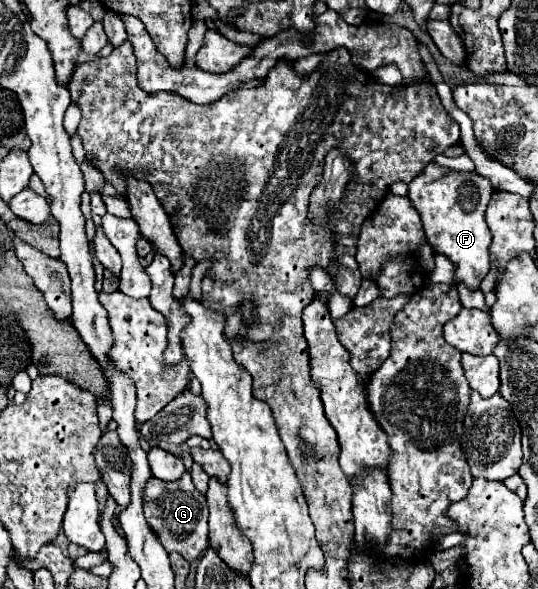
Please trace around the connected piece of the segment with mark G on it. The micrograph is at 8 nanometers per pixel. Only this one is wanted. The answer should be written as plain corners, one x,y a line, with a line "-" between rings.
185,472
179,480
149,480
145,488
145,516
149,526
157,532
167,552
179,552
187,562
197,560
209,546
207,536
207,500
191,482
191,474

